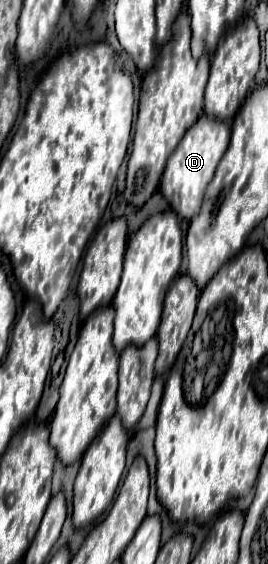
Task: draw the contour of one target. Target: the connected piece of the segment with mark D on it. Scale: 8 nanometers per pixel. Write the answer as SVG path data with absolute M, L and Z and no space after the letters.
M202 115L186 131L184 139L178 143L176 151L170 155L166 163L166 171L162 175L160 191L180 217L192 219L200 211L200 201L204 201L204 189L208 187L208 181L212 181L216 173L216 165L220 163L220 157L226 153L228 141L230 141L230 125L226 125L220 119L210 119Z

